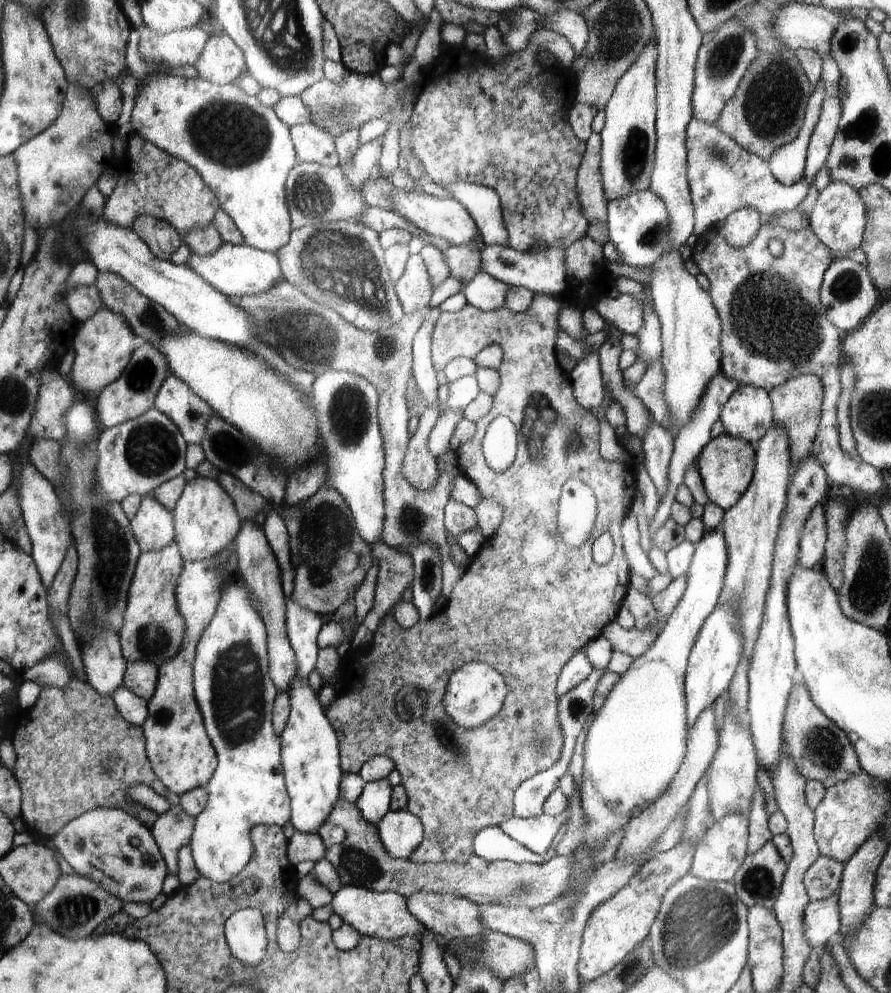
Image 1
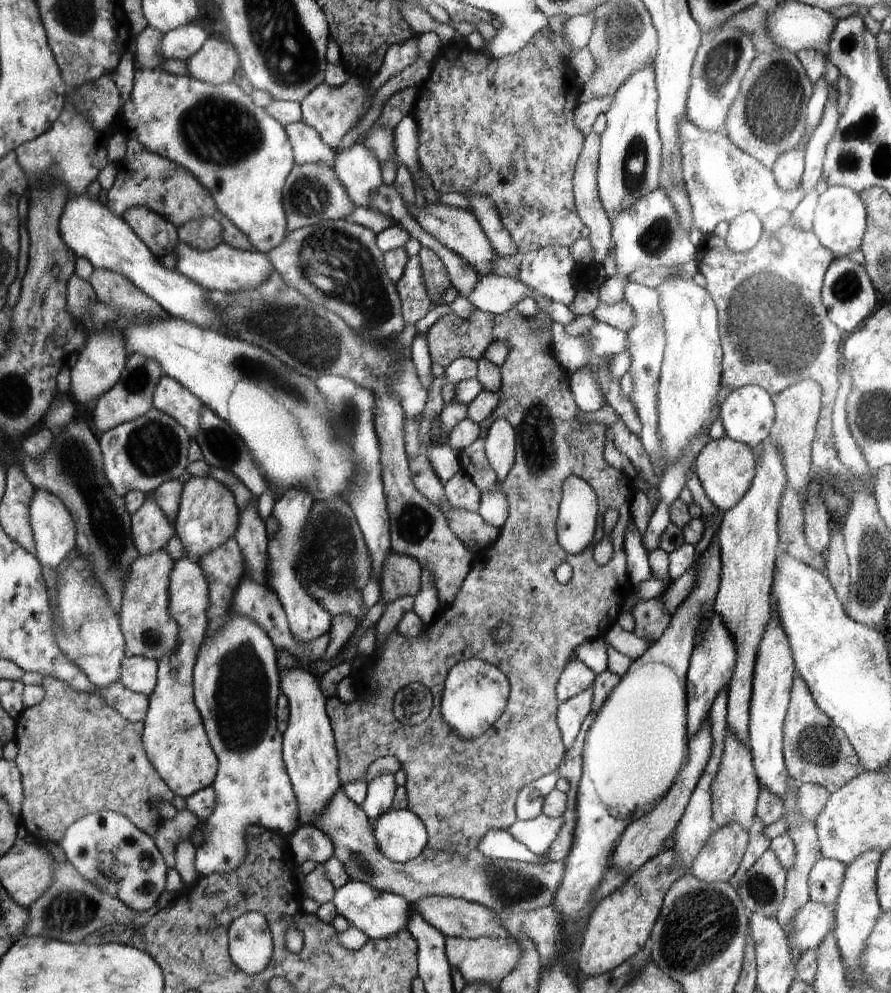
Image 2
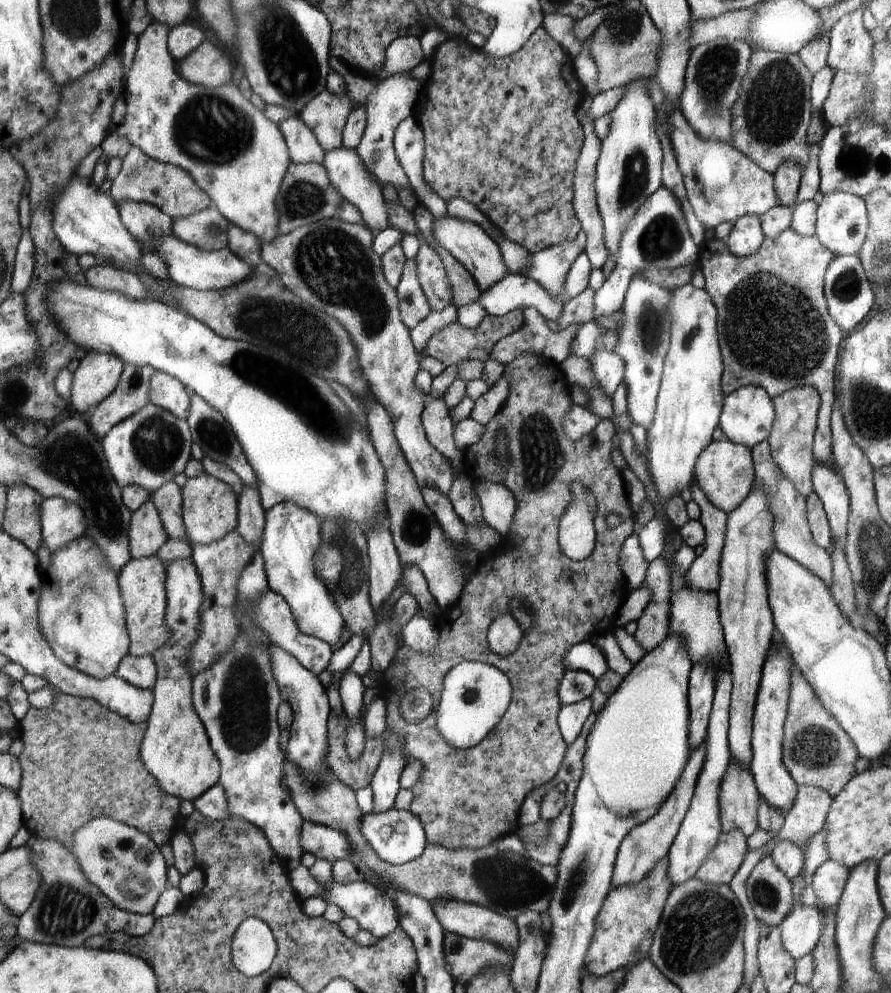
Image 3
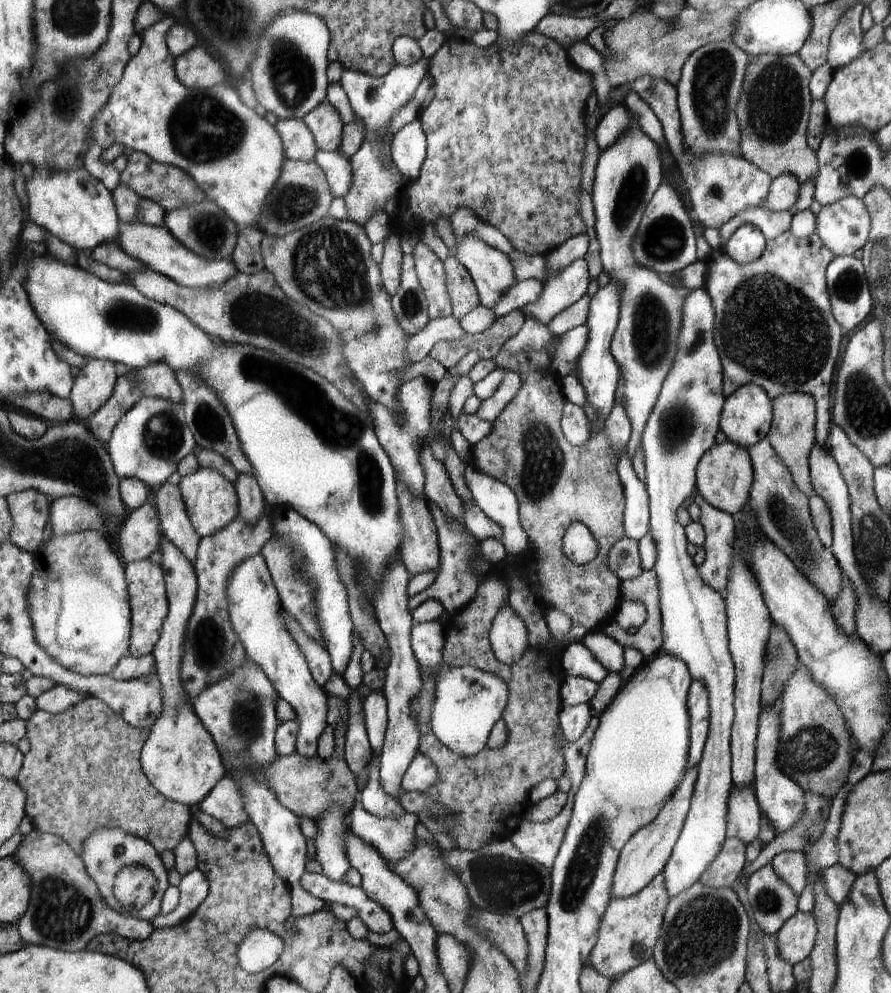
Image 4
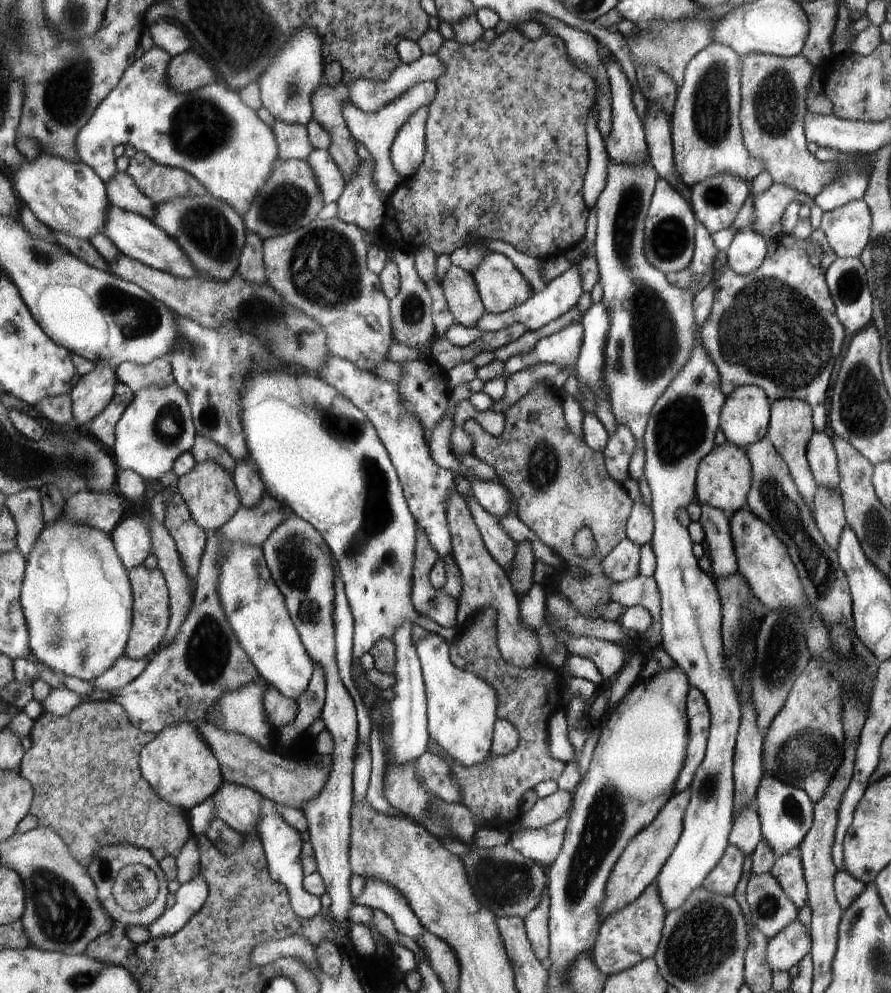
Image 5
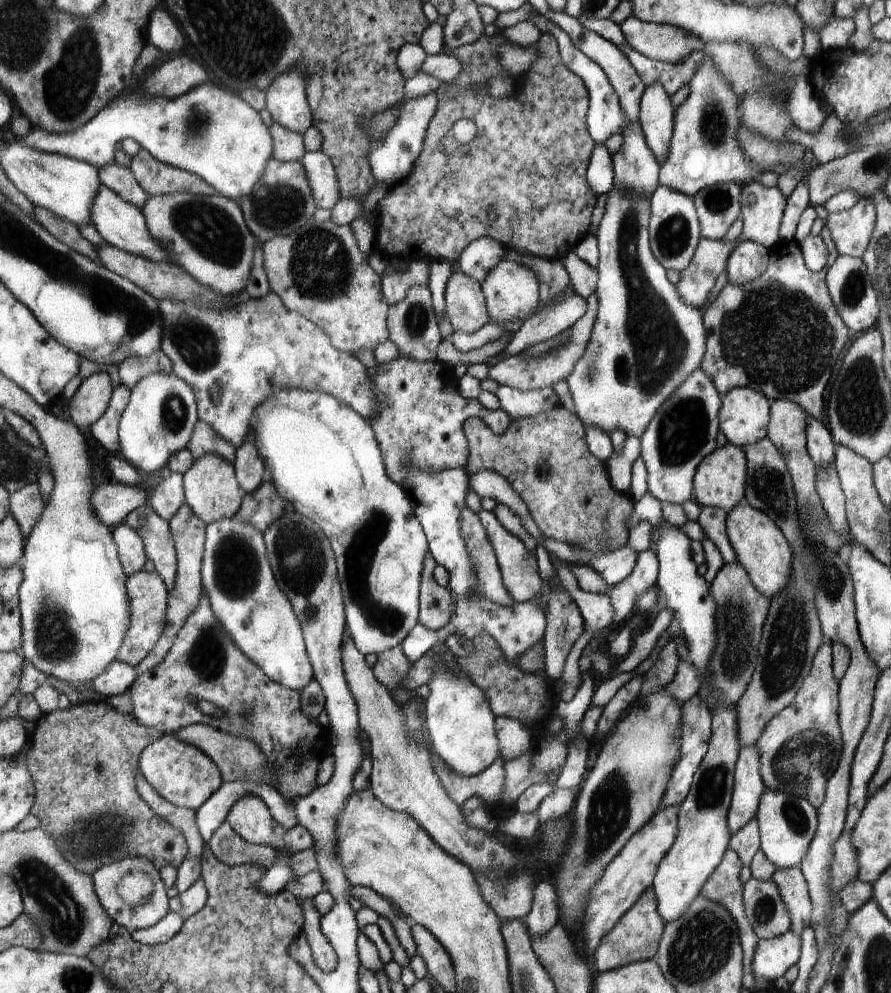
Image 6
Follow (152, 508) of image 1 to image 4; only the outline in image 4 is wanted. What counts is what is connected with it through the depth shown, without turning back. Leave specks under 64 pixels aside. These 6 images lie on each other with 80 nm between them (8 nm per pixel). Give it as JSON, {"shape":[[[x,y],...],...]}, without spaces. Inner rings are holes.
{"shape":[[[146,501],[128,515],[115,542],[124,562],[135,563],[145,561],[155,550],[160,550],[162,538],[158,509]]]}

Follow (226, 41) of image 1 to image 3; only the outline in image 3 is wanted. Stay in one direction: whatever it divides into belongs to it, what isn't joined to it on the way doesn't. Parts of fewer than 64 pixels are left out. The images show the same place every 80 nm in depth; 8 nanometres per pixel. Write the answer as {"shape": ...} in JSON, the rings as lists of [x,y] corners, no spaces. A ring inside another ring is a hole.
{"shape":[[[204,40],[190,55],[178,62],[178,73],[188,82],[206,88],[226,85],[231,82],[234,65],[222,51],[222,48]]]}

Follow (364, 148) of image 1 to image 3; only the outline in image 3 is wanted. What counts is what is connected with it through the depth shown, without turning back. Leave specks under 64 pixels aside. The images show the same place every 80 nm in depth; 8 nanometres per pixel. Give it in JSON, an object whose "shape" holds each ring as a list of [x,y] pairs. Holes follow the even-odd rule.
{"shape":[[[342,147],[327,151],[322,162],[332,180],[332,184],[342,194],[342,198],[353,204],[359,211],[363,220],[373,236],[380,234],[388,227],[392,227],[388,220],[387,204],[383,197],[383,191],[378,183],[376,183],[369,172],[362,166],[360,157],[355,150],[347,150]]]}

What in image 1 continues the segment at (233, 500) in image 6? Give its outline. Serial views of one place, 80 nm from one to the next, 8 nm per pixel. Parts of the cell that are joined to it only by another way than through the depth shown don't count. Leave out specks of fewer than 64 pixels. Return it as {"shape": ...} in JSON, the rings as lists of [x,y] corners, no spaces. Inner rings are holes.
{"shape":[[[195,477],[187,482],[182,498],[173,510],[175,543],[184,561],[203,561],[218,556],[237,538],[242,528],[235,501],[216,479]]]}

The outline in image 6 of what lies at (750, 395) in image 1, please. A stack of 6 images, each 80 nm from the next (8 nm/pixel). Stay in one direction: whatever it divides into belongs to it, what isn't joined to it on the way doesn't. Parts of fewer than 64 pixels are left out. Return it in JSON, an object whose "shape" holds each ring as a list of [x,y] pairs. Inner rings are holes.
{"shape":[[[736,387],[721,397],[720,430],[728,443],[747,447],[766,438],[771,406],[763,392]]]}

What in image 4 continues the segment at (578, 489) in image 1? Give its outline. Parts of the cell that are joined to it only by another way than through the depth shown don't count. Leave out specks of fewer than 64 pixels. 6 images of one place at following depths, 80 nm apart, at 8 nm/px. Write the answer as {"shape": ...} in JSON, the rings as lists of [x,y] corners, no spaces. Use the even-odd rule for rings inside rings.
{"shape":[[[573,522],[566,529],[562,550],[568,560],[579,565],[588,564],[596,558],[599,546],[592,531],[581,522]]]}

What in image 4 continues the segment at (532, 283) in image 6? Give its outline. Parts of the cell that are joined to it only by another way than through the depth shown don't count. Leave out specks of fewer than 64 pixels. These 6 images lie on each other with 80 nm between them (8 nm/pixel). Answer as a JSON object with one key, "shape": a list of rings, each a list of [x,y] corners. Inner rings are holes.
{"shape":[[[472,236],[465,237],[462,241],[457,241],[455,257],[468,268],[476,288],[479,291],[482,305],[493,309],[499,304],[499,301],[510,291],[517,283],[517,276],[513,268],[512,260],[499,250],[489,247]]]}

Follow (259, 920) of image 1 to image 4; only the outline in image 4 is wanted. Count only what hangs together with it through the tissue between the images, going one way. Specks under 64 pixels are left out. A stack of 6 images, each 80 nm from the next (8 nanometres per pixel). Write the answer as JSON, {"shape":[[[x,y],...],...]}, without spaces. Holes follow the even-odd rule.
{"shape":[[[256,929],[252,936],[240,941],[237,955],[244,960],[248,972],[259,973],[270,967],[283,953],[285,942],[270,931]]]}

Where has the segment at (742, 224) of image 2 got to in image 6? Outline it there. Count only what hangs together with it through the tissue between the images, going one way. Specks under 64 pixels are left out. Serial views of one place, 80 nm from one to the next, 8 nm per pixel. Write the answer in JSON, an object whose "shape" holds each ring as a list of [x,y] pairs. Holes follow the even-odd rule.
{"shape":[[[744,241],[729,257],[727,279],[733,285],[743,285],[754,281],[767,270],[769,247],[754,241]]]}

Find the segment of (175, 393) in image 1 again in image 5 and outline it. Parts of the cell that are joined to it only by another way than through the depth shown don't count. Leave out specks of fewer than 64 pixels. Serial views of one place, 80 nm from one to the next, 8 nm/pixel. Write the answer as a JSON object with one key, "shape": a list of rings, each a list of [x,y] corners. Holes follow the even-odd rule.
{"shape":[[[168,356],[155,358],[145,365],[126,361],[118,366],[115,372],[118,374],[118,381],[128,385],[132,392],[138,392],[152,385],[167,385],[175,382],[174,369]]]}

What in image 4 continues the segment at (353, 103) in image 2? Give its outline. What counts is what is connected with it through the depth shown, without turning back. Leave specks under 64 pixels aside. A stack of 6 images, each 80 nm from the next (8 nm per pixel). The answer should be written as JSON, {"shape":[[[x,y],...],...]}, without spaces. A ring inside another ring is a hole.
{"shape":[[[324,99],[304,120],[314,134],[319,151],[336,151],[341,146],[343,122],[338,111]]]}

